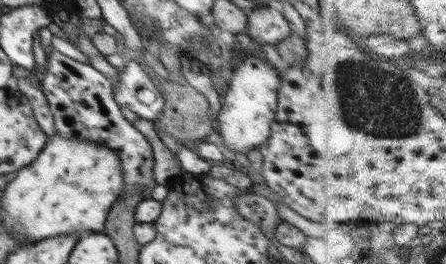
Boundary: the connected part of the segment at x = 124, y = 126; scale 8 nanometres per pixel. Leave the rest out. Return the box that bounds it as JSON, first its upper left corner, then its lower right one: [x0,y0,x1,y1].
[40,48,154,197]

